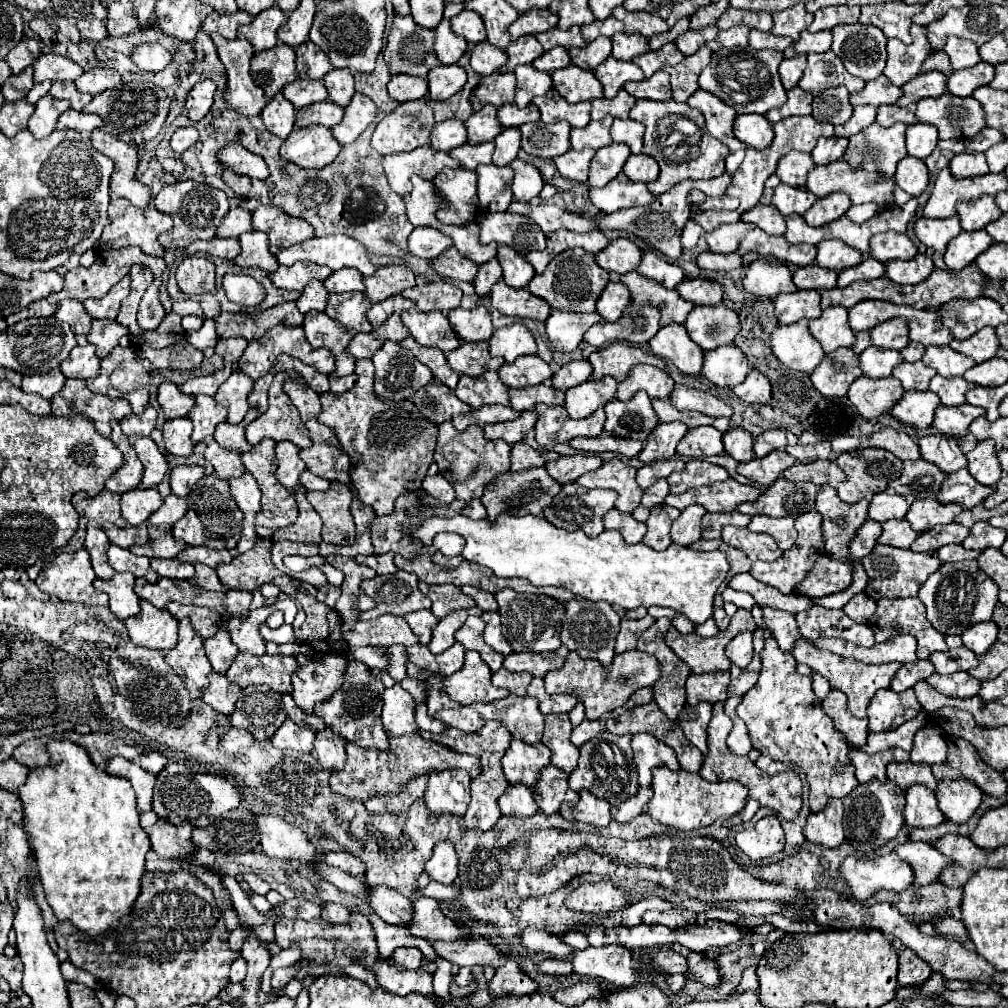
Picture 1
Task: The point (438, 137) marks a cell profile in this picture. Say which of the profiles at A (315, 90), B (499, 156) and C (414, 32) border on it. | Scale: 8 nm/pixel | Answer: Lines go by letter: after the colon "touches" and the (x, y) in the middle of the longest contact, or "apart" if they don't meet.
A: apart
B: apart
C: apart

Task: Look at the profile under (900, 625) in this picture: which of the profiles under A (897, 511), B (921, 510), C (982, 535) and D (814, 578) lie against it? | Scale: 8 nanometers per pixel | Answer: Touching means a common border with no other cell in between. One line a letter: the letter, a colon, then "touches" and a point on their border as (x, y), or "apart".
A: apart
B: apart
C: apart
D: apart

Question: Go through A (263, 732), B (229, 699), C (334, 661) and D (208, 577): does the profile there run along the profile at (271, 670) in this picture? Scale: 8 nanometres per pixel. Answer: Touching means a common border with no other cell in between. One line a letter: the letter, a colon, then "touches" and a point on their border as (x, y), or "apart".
A: touches (263, 685)
B: touches (232, 682)
C: touches (292, 675)
D: apart

